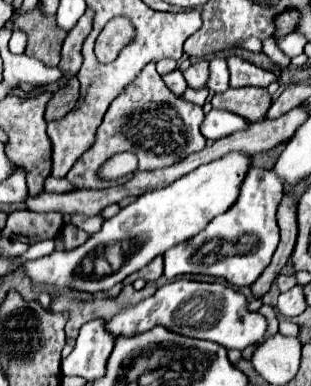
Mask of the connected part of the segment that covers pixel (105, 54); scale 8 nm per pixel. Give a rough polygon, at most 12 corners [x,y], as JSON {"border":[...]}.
{"border":[[113,18],[95,44],[102,64],[109,64],[133,38],[127,18]]}

